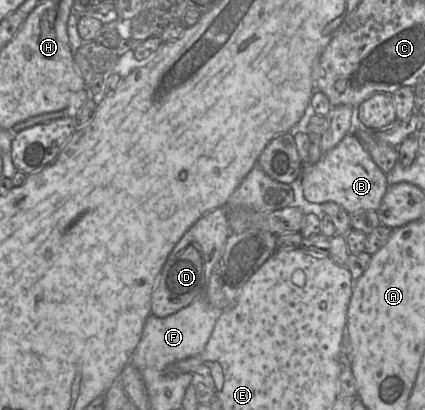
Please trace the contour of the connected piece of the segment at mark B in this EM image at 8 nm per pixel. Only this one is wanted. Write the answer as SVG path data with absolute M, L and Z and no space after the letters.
M307 132L294 135L298 154L302 160L300 184L303 196L312 203L335 202L349 215L379 208L389 185L384 173L372 160L355 134L348 133L334 148L323 153L315 164L308 162L310 140Z

